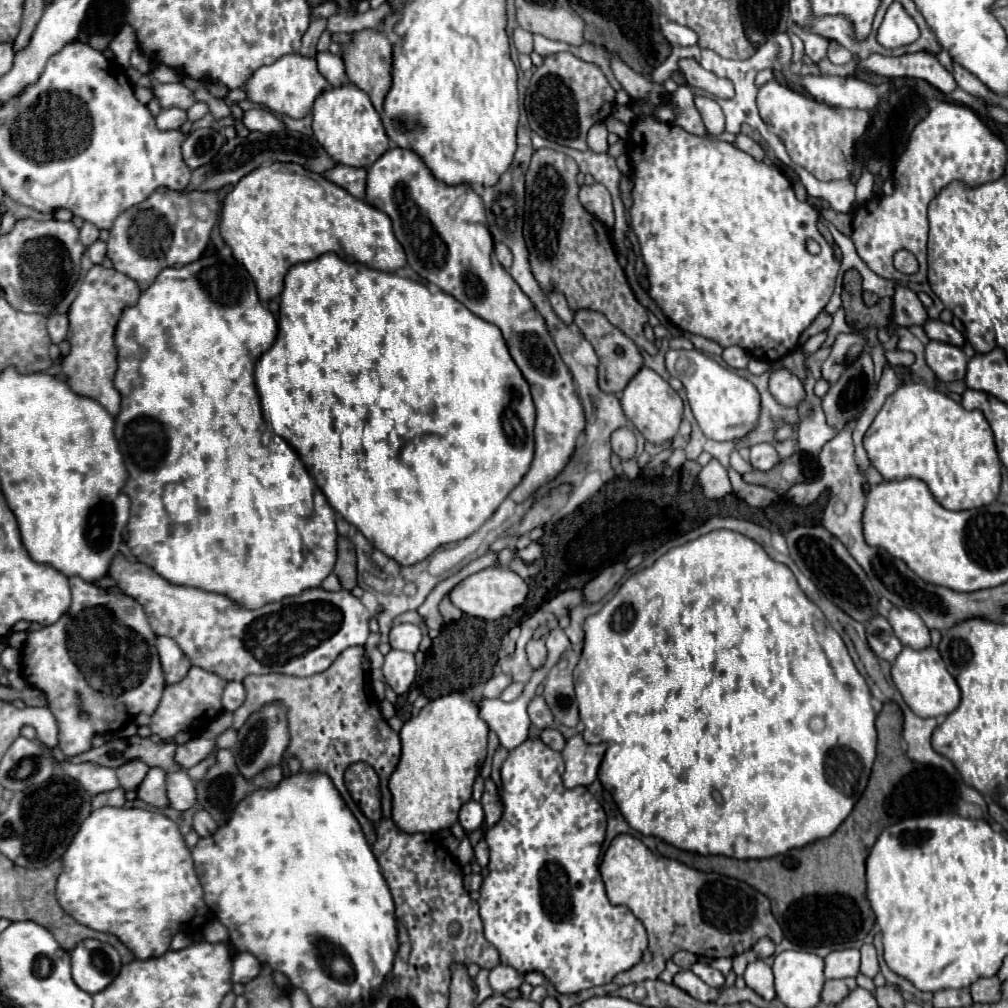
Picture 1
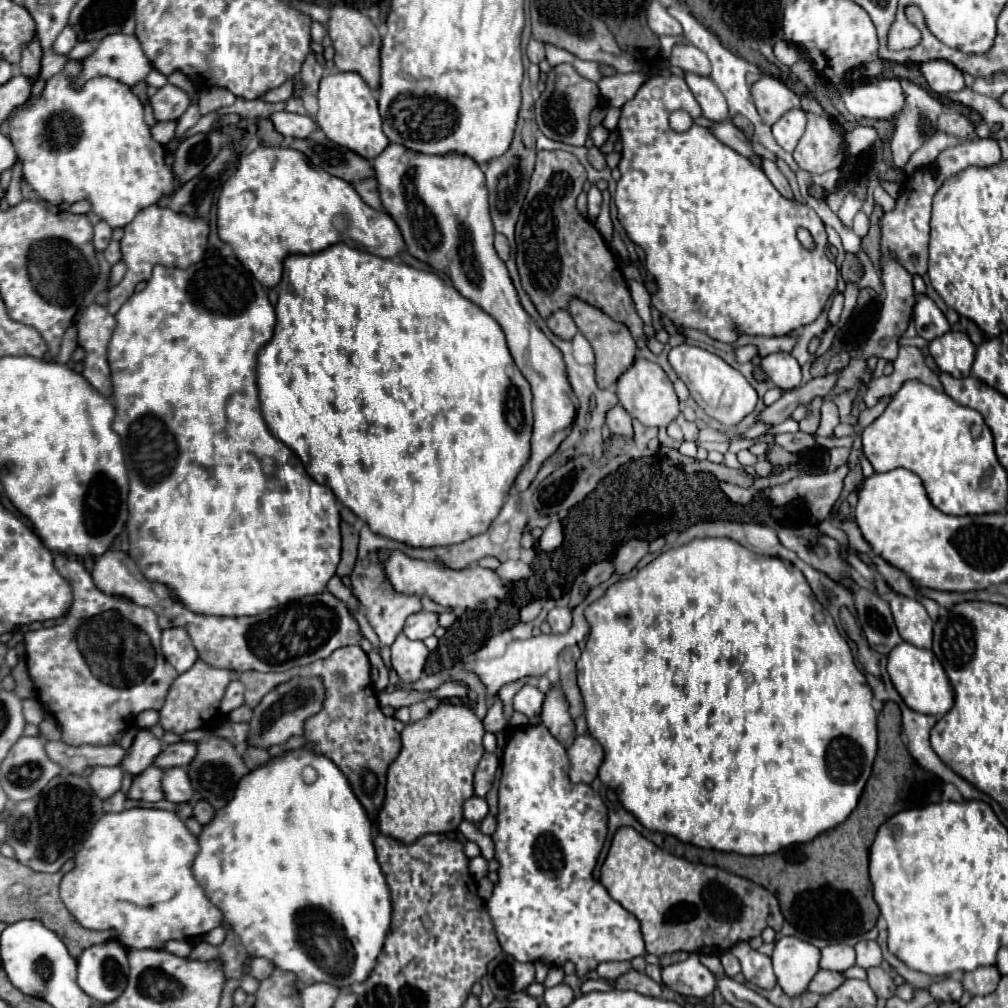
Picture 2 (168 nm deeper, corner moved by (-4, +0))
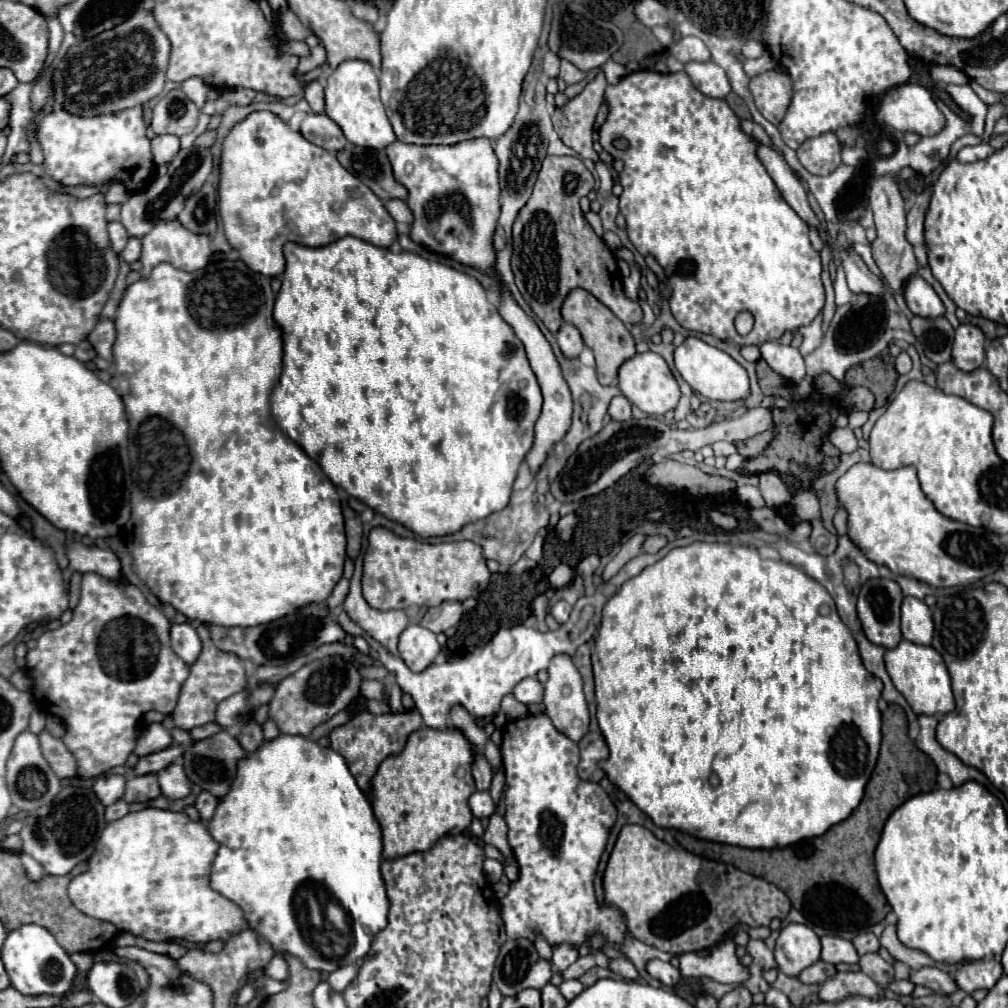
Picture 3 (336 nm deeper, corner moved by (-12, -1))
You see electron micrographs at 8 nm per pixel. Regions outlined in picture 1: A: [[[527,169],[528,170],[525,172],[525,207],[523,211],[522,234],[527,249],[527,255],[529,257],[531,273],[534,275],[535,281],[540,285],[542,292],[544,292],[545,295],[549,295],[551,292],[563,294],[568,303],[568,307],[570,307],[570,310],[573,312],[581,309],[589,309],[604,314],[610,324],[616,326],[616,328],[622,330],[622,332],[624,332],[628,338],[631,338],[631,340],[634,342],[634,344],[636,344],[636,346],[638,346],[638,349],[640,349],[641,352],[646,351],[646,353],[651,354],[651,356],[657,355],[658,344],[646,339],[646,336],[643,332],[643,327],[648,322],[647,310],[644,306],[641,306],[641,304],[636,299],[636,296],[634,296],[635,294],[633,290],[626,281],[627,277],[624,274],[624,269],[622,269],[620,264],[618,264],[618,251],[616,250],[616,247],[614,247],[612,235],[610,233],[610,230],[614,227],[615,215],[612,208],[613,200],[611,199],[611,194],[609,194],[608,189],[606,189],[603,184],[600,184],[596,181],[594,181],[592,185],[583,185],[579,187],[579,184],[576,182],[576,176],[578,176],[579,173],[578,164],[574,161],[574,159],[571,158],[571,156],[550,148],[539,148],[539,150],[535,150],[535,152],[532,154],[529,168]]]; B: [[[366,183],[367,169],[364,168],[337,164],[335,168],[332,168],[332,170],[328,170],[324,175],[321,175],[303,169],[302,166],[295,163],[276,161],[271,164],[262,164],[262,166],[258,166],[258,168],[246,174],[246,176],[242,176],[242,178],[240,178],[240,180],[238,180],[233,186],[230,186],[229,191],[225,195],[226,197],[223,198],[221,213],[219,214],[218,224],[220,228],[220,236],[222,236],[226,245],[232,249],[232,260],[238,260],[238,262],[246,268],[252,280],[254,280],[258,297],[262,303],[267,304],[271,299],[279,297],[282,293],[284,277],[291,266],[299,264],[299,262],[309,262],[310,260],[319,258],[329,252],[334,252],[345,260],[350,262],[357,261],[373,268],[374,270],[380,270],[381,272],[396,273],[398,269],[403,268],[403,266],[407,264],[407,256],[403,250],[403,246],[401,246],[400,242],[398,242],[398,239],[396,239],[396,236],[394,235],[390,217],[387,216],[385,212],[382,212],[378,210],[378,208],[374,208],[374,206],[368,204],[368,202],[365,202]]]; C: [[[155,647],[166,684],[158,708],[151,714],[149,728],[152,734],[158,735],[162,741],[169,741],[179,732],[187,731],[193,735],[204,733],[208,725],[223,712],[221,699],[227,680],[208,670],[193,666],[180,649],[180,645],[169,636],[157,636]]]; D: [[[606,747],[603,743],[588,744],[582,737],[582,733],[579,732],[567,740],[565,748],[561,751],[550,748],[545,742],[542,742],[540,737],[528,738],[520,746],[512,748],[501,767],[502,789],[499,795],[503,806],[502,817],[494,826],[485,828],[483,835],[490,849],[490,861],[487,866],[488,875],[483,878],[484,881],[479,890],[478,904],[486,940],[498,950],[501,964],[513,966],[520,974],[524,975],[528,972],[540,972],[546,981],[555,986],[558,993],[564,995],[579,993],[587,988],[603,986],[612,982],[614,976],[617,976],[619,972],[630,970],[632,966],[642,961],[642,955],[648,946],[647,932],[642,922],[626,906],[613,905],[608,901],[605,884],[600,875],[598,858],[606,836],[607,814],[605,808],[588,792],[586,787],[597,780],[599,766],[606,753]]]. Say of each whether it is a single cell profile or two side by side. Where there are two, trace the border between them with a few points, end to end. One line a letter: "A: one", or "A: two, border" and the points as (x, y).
A: two, border (579, 187), (577, 195), (579, 201), (609, 230)
B: two, border (322, 175), (355, 197), (364, 199)
C: two, border (192, 665), (178, 681), (166, 683)
D: two, border (561, 751), (564, 762), (561, 774), (563, 784), (568, 788), (577, 785), (585, 787)

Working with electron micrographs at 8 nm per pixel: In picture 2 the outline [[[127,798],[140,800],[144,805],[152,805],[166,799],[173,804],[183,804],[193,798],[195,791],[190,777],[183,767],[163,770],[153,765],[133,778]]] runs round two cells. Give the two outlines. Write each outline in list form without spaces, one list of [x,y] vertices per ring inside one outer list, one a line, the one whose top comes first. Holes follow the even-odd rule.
[[[156,765],[148,767],[142,774],[133,778],[127,798],[140,800],[144,805],[152,805],[164,800],[164,790],[162,788],[164,771]]]
[[[183,767],[165,770],[162,777],[162,788],[165,799],[178,805],[191,800],[195,793],[187,770]]]

